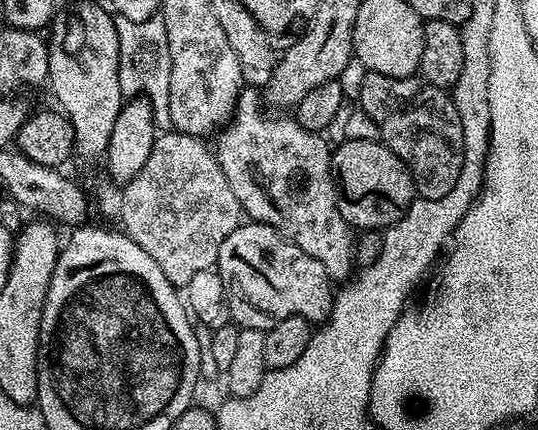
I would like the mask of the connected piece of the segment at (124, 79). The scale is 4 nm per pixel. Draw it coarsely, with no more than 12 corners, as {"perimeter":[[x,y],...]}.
{"perimeter":[[162,17],[115,18],[124,97],[170,125],[173,42]]}

